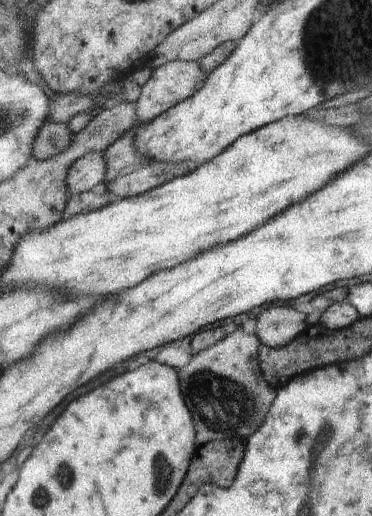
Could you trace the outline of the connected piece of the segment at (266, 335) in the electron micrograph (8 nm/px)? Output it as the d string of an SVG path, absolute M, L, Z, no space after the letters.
M272 306L260 313L256 320L258 325L254 335L259 337L262 345L272 348L290 344L309 326L307 314L290 306Z

